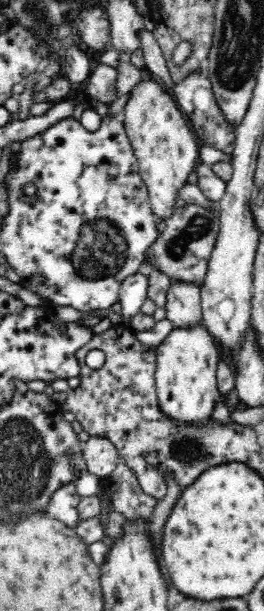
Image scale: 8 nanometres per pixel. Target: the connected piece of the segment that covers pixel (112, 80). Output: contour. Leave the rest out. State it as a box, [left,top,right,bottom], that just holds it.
[87,64,120,105]

